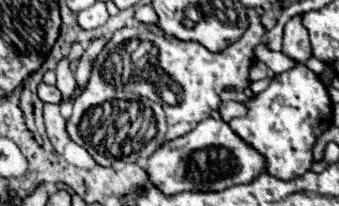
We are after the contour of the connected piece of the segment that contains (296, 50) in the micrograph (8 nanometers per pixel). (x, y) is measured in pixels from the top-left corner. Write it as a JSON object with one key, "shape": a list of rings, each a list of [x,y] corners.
{"shape":[[[294,16],[284,26],[284,44],[282,54],[286,54],[290,60],[306,64],[308,58],[312,58],[312,44],[308,40],[308,32],[300,22],[300,16]]]}

